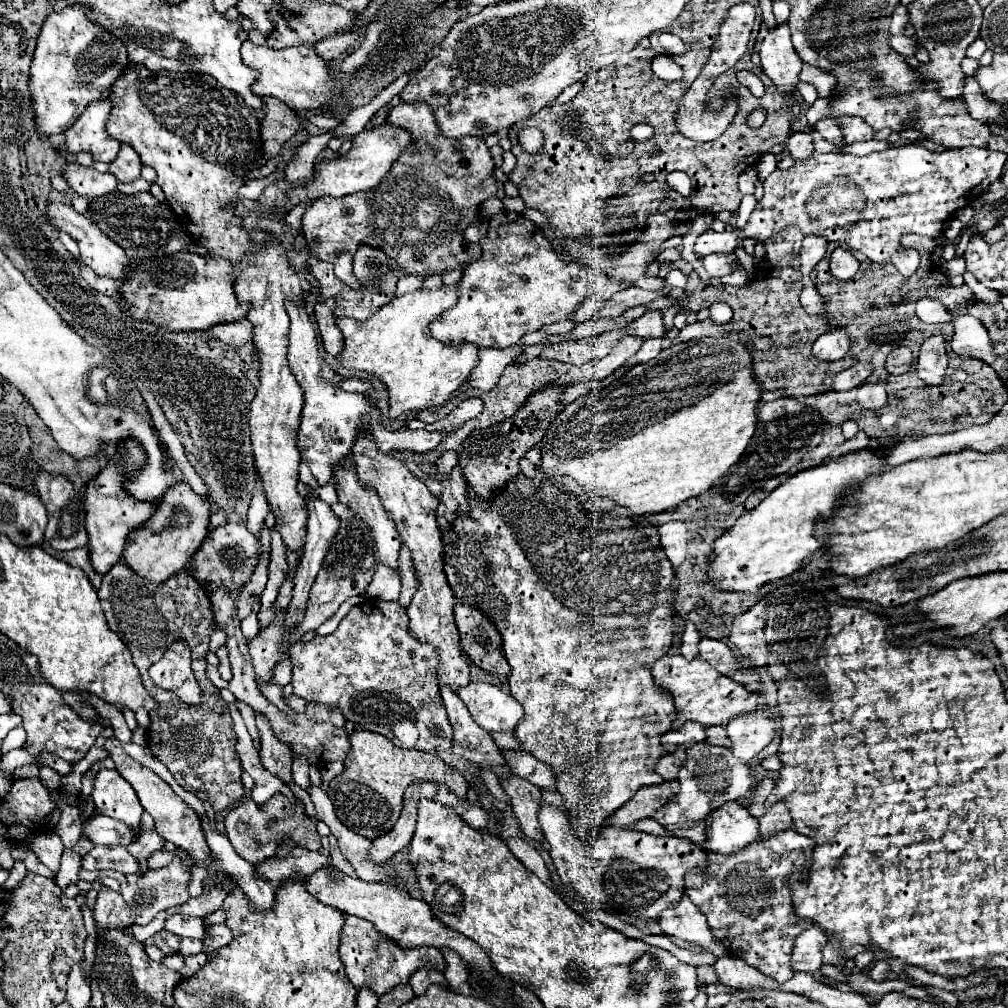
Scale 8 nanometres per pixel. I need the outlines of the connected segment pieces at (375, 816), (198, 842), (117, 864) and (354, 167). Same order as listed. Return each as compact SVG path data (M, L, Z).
M354 730L350 734L350 744L352 748L344 760L344 770L330 780L328 796L334 802L338 820L364 838L378 838L396 824L402 810L404 788L414 782L430 780L446 784L460 800L466 798L464 776L456 768L450 768L444 760L434 758L430 752L402 750L386 736L366 730Z
M112 736L112 738L106 740L104 748L108 750L108 756L114 760L116 770L118 770L118 772L132 784L132 788L136 790L142 808L154 816L154 822L156 822L156 828L158 828L160 836L162 836L164 840L168 840L168 842L174 842L174 844L180 846L182 850L186 850L186 852L192 856L192 860L196 860L196 862L206 862L206 860L210 860L210 848L208 848L208 844L206 844L206 838L204 838L204 832L202 832L202 826L200 826L200 818L198 818L198 814L194 812L194 808L188 806L178 794L174 794L174 790L172 790L156 772L152 772L150 768L142 766L138 760L130 758L130 756L124 752L120 740L114 740L114 736Z
M96 846L96 850L82 856L82 868L86 870L118 870L122 874L144 876L140 862L130 856L126 846Z
M384 122L382 126L376 126L372 130L362 130L360 134L354 136L352 142L354 142L354 148L344 158L322 160L320 164L314 166L316 168L314 180L310 180L306 186L294 188L290 192L286 212L292 210L292 206L298 202L316 200L320 196L346 196L346 194L370 190L382 182L386 172L390 172L390 164L394 164L394 160L398 160L400 154L414 152L414 142L410 140L410 132L406 132L402 128L394 128L394 124L388 124L388 122Z

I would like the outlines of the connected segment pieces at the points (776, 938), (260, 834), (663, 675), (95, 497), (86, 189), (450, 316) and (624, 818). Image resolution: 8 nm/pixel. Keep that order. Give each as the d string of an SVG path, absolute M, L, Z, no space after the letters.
M782 830L772 838L758 838L730 856L708 852L706 870L694 868L694 872L684 876L688 898L706 914L712 934L724 944L728 954L742 958L776 982L792 978L792 944L798 934L812 926L812 920L796 916L790 888L792 874L802 872L802 882L808 878L804 870L810 864L812 850L814 840L796 830Z
M272 796L262 808L254 804L250 798L242 798L234 808L226 810L226 816L232 816L232 846L248 862L260 862L266 858L272 858L276 852L278 842L294 840L298 846L304 846L308 850L320 850L320 834L316 830L316 824L312 818L304 812L302 800L286 800L286 796Z
M680 654L665 655L653 664L652 675L660 688L672 692L672 696L676 700L676 714L678 714L676 722L690 720L690 722L700 722L702 726L714 726L714 724L724 726L724 724L728 724L730 718L744 714L744 712L752 712L760 702L758 692L748 692L746 686L716 672L702 658L686 660Z
M134 438L120 440L120 444L116 444L116 458L114 460L108 458L100 474L86 486L86 530L90 536L88 548L92 566L100 574L106 574L114 564L122 560L128 534L134 528L140 528L158 510L158 504L146 504L142 500L134 500L134 496L130 496L122 484L122 480L126 480L130 472L142 470L144 464L146 464L146 450Z
M78 164L64 166L64 178L68 180L70 188L80 196L102 196L110 194L118 186L118 178L114 174L100 174L94 168L84 168Z
M502 210L490 218L488 234L478 242L482 248L480 258L468 264L460 280L460 300L430 324L434 338L446 344L472 342L480 348L508 348L520 342L528 332L536 332L552 322L566 320L578 304L592 292L590 276L580 266L562 266L562 260L544 238L542 230L524 214Z
M664 780L650 788L640 788L624 806L620 806L612 816L608 816L610 826L630 828L632 822L650 818L660 806L664 806L678 790L676 780Z

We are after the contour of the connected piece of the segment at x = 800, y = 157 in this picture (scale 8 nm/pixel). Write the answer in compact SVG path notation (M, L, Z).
M794 132L786 142L786 150L794 162L804 162L814 154L812 138L806 132Z

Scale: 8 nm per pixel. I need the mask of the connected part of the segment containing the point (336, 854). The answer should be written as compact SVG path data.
M333 835L329 836L330 841L330 856L332 858L332 865L338 868L341 872L349 876L356 876L355 870L352 865L347 861L341 853L337 845L337 839Z

